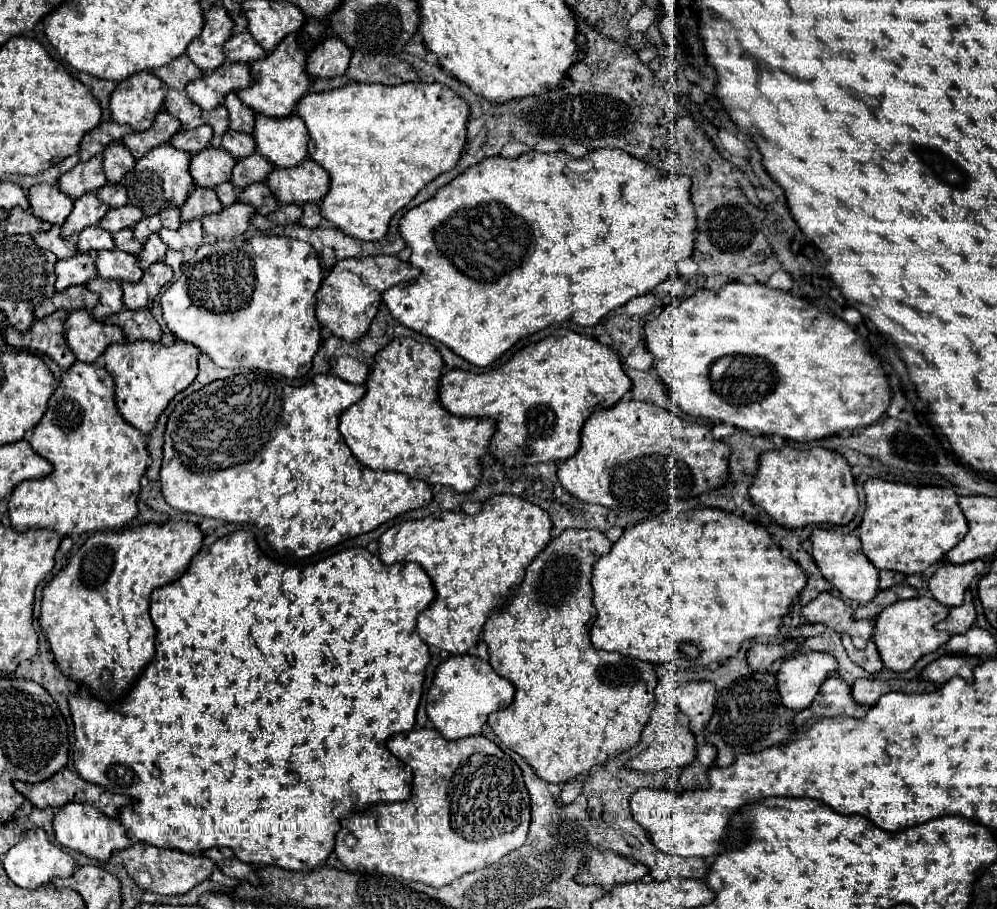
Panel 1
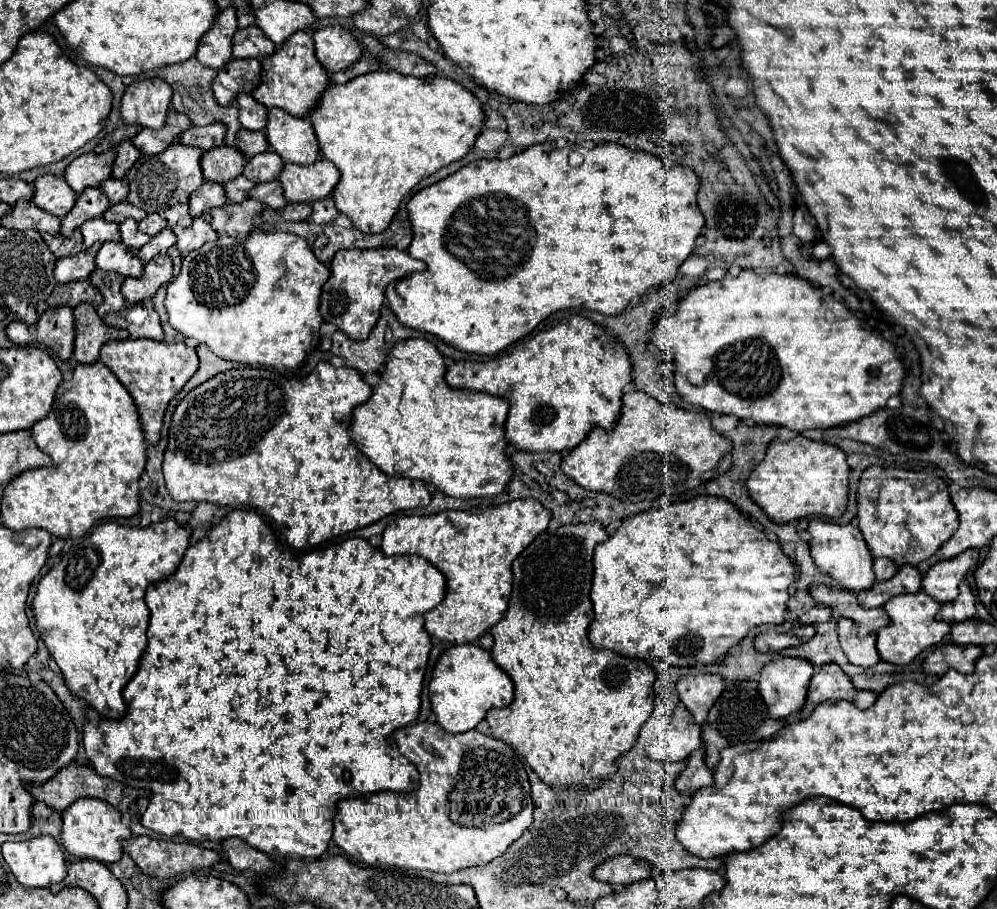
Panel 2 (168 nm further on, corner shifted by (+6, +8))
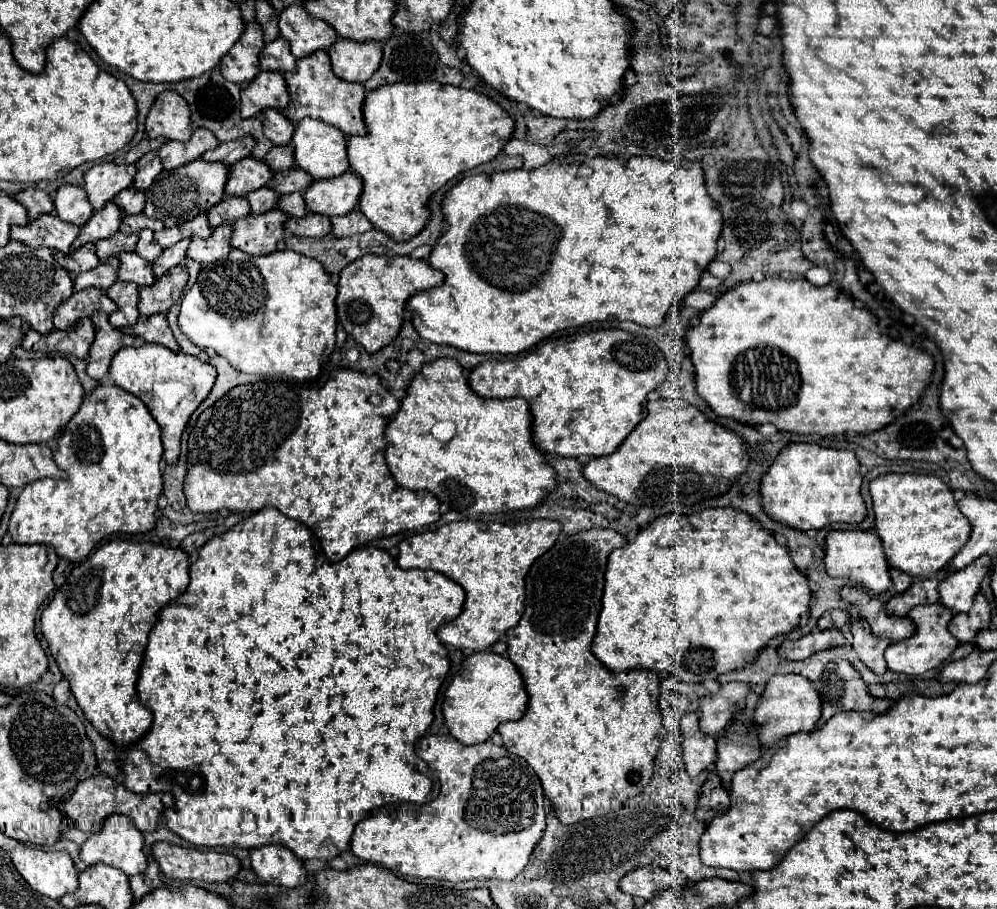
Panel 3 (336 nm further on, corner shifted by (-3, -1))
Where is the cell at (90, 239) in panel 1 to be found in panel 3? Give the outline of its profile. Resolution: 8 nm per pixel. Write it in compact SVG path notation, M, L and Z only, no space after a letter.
M115 233L115 237L107 237L103 241L97 241L97 257L101 261L109 259L111 255L119 255L123 251L135 251L139 235L125 235L125 233Z

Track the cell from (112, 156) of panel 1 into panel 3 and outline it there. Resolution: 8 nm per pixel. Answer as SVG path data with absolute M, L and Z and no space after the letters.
M151 151L151 153L145 153L139 161L137 161L137 175L135 175L135 181L133 181L133 187L143 191L147 189L153 179L161 173L161 159L157 157L157 151Z

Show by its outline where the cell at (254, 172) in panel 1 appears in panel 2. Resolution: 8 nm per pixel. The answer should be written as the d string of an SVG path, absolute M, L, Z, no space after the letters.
M268 150L268 152L258 154L248 160L248 164L244 168L244 176L248 180L254 180L256 184L270 182L280 176L282 168L284 168L284 160L274 150Z

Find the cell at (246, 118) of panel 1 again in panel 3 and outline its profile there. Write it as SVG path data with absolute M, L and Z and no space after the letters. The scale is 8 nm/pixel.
M265 109L261 113L261 123L263 123L263 135L273 143L273 145L287 145L293 135L293 123L283 117L277 109Z

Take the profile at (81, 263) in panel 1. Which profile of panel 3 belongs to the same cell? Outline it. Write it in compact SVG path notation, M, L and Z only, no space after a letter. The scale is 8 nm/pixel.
M109 257L107 261L99 263L95 269L89 269L85 273L75 275L75 291L87 289L87 287L99 287L99 289L109 289L117 281L117 269L119 269L119 259Z

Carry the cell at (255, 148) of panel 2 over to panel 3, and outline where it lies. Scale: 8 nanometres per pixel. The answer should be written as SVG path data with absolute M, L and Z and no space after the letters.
M281 145L281 147L273 147L263 161L273 169L273 171L285 171L293 167L293 147L291 145Z

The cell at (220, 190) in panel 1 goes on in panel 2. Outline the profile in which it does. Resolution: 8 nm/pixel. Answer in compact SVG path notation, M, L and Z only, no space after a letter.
M238 176L238 178L234 178L234 180L230 180L230 184L224 184L224 188L226 188L226 194L228 194L228 200L230 202L242 202L242 200L246 200L248 198L248 192L254 188L256 184L252 182L252 180L248 180L248 178L244 178L244 176Z

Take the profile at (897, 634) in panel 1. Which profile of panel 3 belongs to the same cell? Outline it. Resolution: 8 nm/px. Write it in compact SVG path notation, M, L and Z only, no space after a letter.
M933 603L933 605L917 605L915 609L911 609L911 613L907 613L907 617L913 621L915 633L909 639L891 643L885 651L885 661L887 661L887 667L895 673L921 675L921 673L941 665L957 649L959 641L947 631L947 623L953 617L953 613L945 605Z

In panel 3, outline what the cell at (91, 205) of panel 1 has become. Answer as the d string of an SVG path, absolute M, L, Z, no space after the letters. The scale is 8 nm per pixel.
M109 201L103 209L95 211L93 217L81 227L81 233L75 239L73 249L79 249L85 243L95 243L99 239L115 235L115 231L119 229L119 223L121 223L121 215L123 215L121 209L113 201Z

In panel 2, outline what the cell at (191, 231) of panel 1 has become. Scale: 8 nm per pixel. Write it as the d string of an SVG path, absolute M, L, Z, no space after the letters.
M202 214L200 218L194 220L192 226L184 228L184 226L174 226L174 234L178 236L178 242L176 242L176 248L182 252L182 254L188 254L192 250L198 250L202 248L206 242L214 242L218 240L218 232L212 228L210 224L210 214Z

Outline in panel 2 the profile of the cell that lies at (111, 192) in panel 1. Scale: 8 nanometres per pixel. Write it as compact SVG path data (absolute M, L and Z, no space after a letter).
M110 178L106 180L106 184L100 186L102 192L108 196L108 200L112 204L120 204L128 198L128 182L126 180L116 180L116 178Z

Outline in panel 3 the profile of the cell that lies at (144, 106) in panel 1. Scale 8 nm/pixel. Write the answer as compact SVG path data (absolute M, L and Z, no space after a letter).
M163 91L149 109L145 131L149 137L187 141L191 137L191 111L187 101L175 91Z

